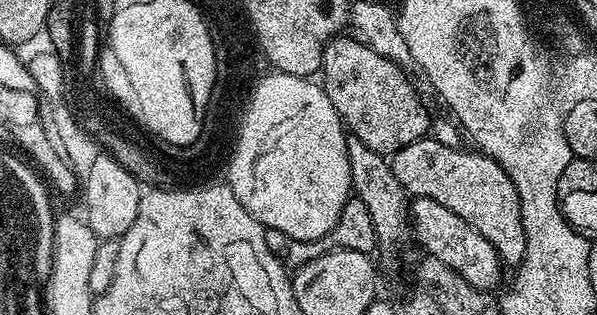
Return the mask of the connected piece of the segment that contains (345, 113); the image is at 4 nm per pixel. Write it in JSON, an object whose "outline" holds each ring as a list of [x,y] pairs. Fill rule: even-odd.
{"outline":[[[337,37],[324,46],[322,86],[351,138],[370,145],[370,149],[385,157],[425,138],[430,131],[430,114],[415,85],[408,80],[409,72],[354,37],[344,38]]]}

